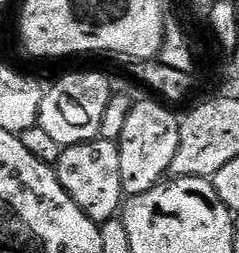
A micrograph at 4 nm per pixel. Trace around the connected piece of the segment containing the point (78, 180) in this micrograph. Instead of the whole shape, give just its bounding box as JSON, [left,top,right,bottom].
[56,139,124,223]

